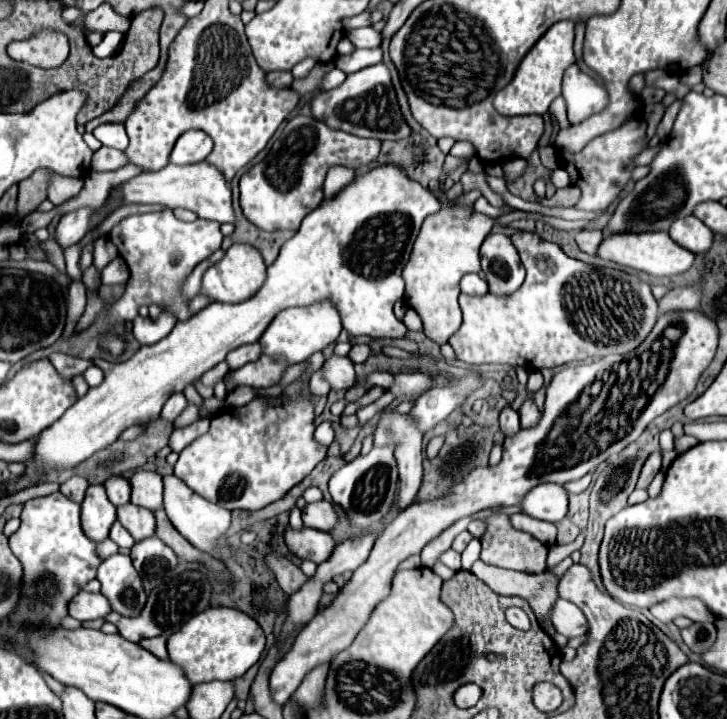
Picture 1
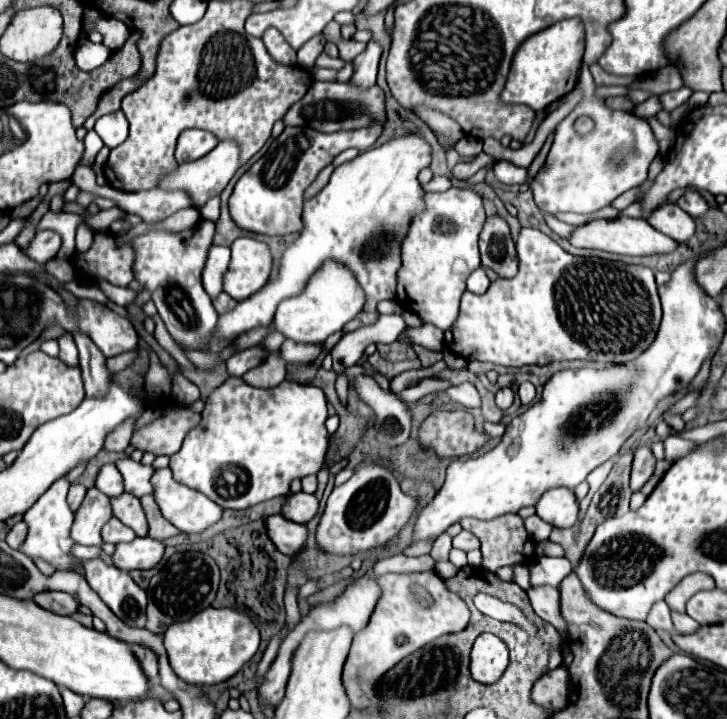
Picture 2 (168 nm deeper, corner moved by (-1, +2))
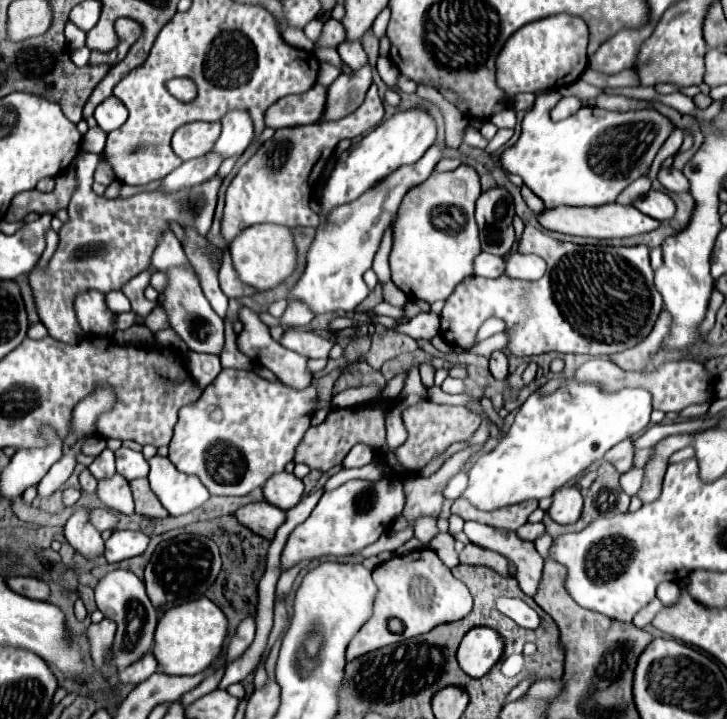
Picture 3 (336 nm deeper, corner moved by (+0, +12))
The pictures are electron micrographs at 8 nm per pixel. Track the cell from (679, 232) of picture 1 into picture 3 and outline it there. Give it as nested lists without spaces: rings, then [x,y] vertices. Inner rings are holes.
[[[649,190],[647,194],[643,194],[641,198],[637,198],[633,202],[633,206],[637,210],[641,210],[643,214],[647,214],[655,220],[661,220],[661,222],[671,220],[675,216],[675,210],[677,210],[673,198],[665,192],[657,192],[657,190]]]

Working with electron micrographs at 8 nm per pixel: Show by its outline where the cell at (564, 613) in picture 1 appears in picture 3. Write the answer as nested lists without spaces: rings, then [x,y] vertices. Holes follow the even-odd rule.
[[[465,522],[463,532],[473,544],[511,558],[517,566],[515,578],[519,582],[519,588],[531,598],[537,594],[541,576],[543,576],[543,558],[535,550],[533,542],[525,542],[513,532],[483,526],[479,522]]]

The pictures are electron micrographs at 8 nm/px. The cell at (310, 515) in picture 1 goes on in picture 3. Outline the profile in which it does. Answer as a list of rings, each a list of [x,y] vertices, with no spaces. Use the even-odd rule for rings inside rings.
[[[279,472],[279,476],[273,476],[271,480],[267,480],[263,494],[269,504],[279,506],[281,510],[291,510],[303,500],[305,486],[293,474]]]

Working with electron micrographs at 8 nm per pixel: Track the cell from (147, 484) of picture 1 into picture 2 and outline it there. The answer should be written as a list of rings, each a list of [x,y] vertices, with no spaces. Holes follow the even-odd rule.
[[[120,458],[116,462],[116,468],[120,470],[122,478],[124,478],[124,490],[134,494],[134,496],[144,496],[144,494],[152,494],[154,488],[152,488],[152,474],[154,474],[154,468],[152,466],[144,466],[140,462],[134,462],[132,458]]]

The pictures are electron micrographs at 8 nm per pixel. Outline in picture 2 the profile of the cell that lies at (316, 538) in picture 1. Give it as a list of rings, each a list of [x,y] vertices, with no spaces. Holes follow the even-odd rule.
[[[280,514],[264,518],[264,524],[266,524],[268,538],[274,542],[274,546],[282,554],[294,556],[296,552],[300,552],[300,548],[306,542],[306,526],[304,524],[290,522]]]

